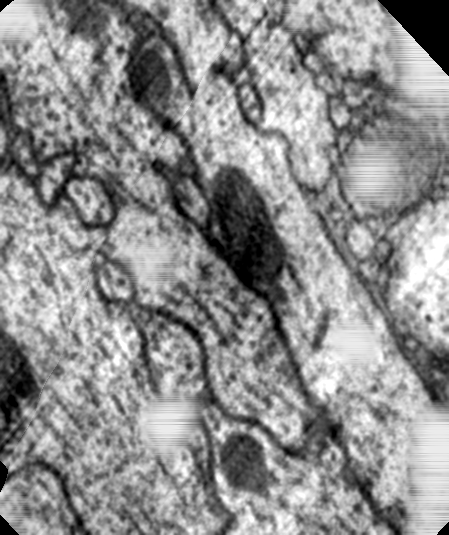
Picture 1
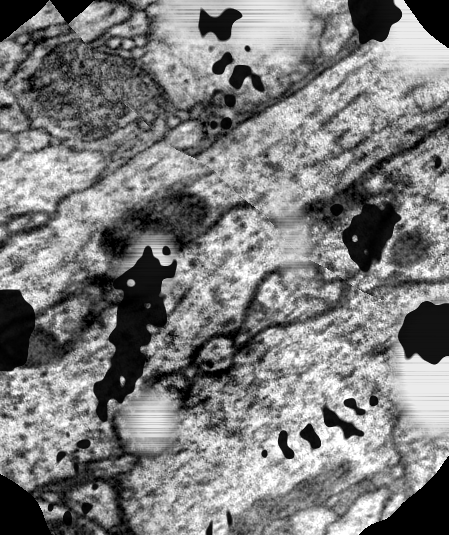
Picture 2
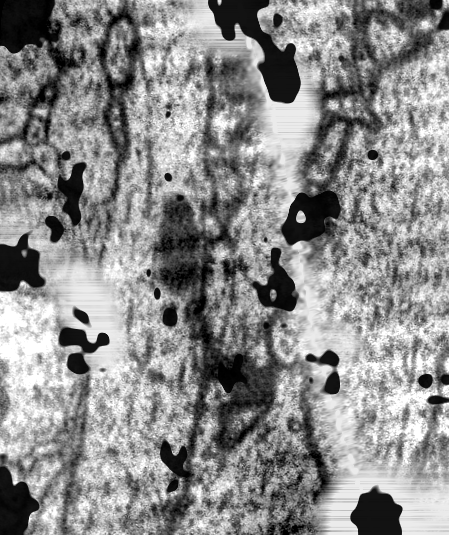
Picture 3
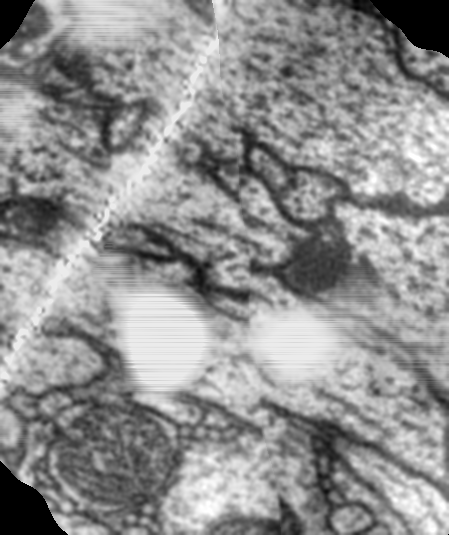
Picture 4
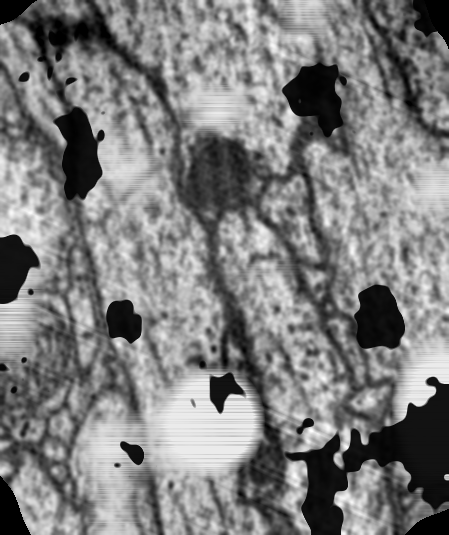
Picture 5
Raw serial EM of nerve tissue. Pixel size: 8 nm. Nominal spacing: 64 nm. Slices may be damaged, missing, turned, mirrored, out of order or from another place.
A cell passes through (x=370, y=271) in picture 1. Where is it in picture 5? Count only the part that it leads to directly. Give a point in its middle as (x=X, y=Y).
(x=76, y=264)

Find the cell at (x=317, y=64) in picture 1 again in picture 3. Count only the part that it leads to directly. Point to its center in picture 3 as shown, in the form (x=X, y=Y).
(x=41, y=110)

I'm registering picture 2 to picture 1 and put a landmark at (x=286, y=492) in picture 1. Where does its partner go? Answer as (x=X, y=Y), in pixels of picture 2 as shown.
(x=441, y=203)

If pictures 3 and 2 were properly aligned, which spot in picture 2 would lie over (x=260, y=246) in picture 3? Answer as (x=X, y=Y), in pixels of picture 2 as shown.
(x=194, y=299)

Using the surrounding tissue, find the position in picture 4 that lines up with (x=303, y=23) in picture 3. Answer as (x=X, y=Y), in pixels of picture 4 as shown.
(x=30, y=138)

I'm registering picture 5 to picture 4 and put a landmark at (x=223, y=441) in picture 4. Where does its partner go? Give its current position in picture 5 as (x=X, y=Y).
(x=57, y=247)

